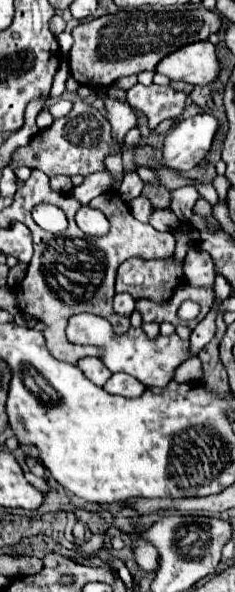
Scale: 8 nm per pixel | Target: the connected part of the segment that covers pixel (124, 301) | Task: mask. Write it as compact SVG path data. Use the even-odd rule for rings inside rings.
M116 294L114 296L114 310L116 314L122 314L122 316L130 316L134 312L136 304L134 304L134 298L130 294Z

